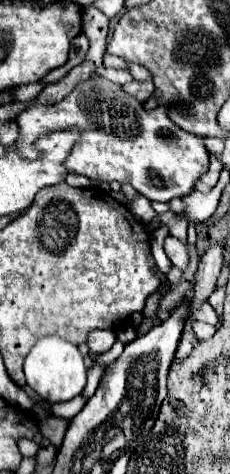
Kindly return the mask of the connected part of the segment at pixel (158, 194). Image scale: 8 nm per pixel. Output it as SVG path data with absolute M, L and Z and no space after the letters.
M90 77L76 85L76 89L56 105L32 105L18 115L20 155L36 159L32 143L36 137L54 131L80 127L80 141L72 147L66 167L72 173L86 175L98 181L130 183L138 193L150 201L170 201L174 197L186 197L194 191L196 181L208 171L210 153L204 147L204 139L180 129L166 115L164 107L146 111L136 99L130 99L120 85L108 79Z

